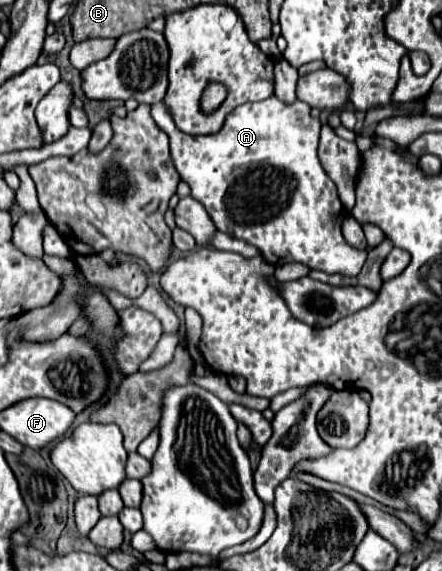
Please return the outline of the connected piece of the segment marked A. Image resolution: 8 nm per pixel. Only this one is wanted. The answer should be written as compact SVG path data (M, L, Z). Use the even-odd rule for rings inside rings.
M261 101L241 105L227 115L225 127L213 135L189 135L179 131L163 103L155 103L151 107L151 115L169 135L171 159L179 177L191 187L191 197L205 205L219 231L255 245L275 267L299 261L325 273L357 275L361 271L367 251L355 249L343 239L341 225L345 219L345 207L339 205L337 187L317 159L321 121L305 111L305 103L295 101L293 105L285 105L283 101Z

